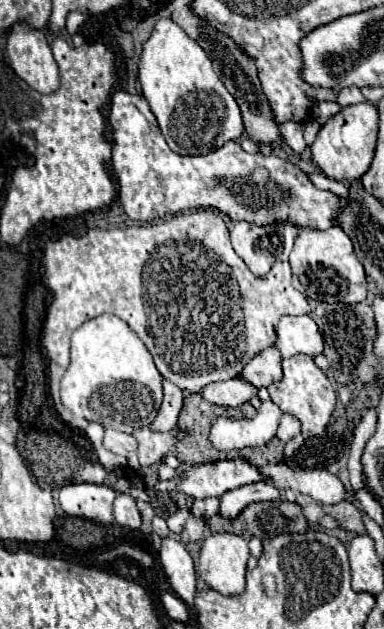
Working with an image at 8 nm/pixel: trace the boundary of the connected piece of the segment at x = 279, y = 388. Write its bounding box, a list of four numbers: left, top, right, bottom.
[267,354,335,460]

